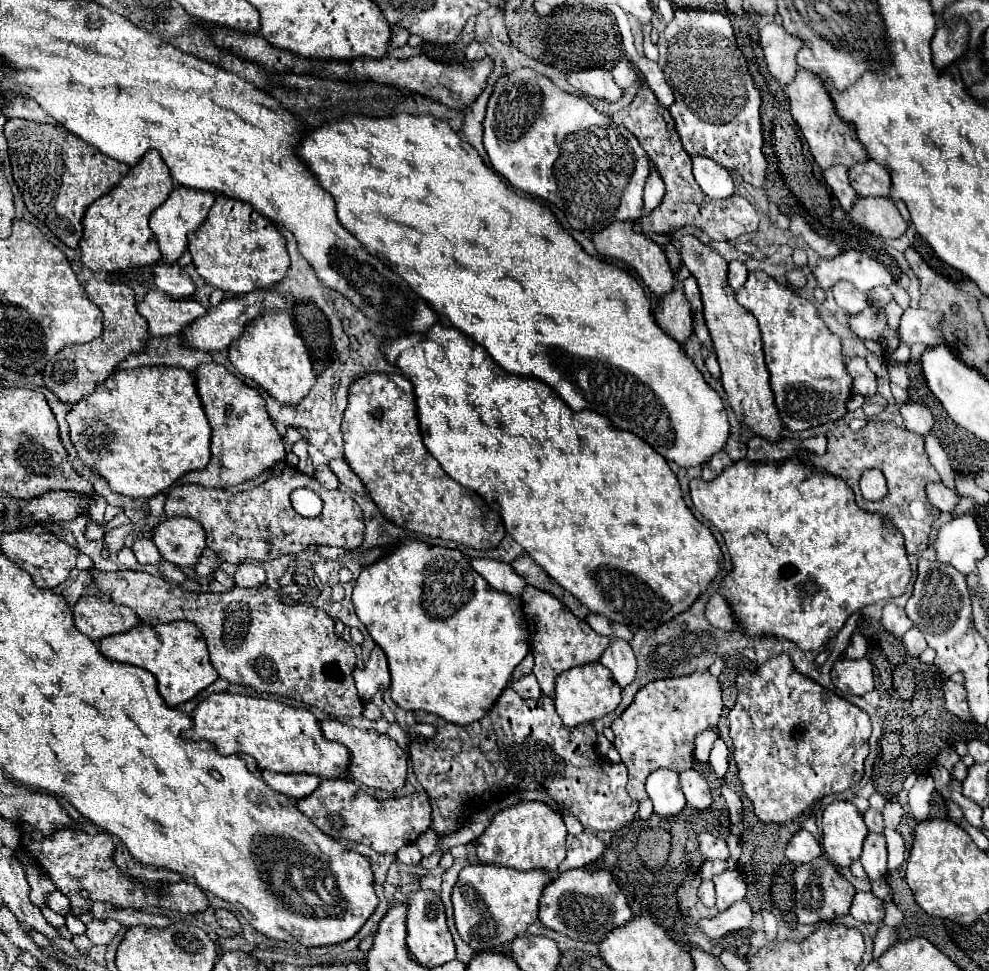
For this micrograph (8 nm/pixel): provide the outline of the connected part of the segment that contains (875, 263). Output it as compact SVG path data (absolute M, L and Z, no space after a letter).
M844 251L834 259L820 259L814 277L822 289L832 289L836 281L850 281L862 293L878 285L892 285L898 279L882 261L858 251Z

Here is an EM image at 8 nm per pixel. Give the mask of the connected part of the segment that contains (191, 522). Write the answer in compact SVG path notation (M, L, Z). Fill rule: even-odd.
M168 517L154 527L152 541L160 555L178 565L194 567L202 549L206 547L204 529L196 519L190 517Z

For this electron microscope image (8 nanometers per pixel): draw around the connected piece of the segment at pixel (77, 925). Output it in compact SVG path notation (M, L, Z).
M66 915L66 927L72 935L82 935L86 933L86 925L76 917L76 915Z

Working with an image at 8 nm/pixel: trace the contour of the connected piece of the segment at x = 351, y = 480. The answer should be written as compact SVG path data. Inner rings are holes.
M330 459L330 467L332 467L332 471L336 473L336 477L340 479L342 485L352 489L354 493L362 493L364 491L362 481L356 477L356 473L350 469L350 465L344 459Z

